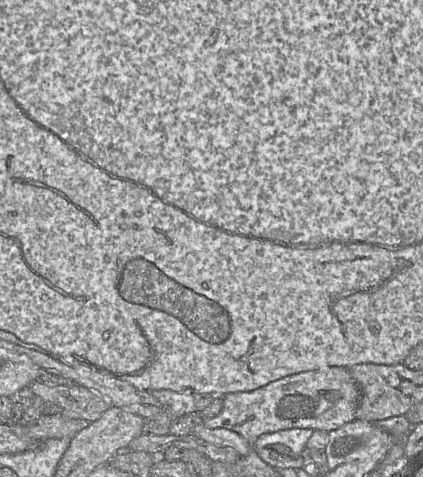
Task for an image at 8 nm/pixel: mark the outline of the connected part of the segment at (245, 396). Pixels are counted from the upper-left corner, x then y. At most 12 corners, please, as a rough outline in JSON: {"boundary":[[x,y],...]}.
{"boundary":[[347,368],[285,376],[226,394],[203,423],[253,447],[280,430],[336,430],[356,419]]}

